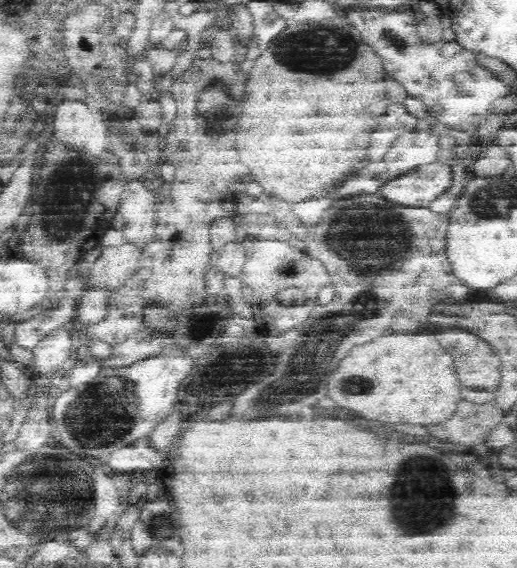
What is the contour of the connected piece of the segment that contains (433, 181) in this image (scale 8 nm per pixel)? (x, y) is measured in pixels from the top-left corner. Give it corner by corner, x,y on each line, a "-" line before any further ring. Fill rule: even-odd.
446,163
422,165
380,186
386,201
402,207
426,207
451,184
451,167

